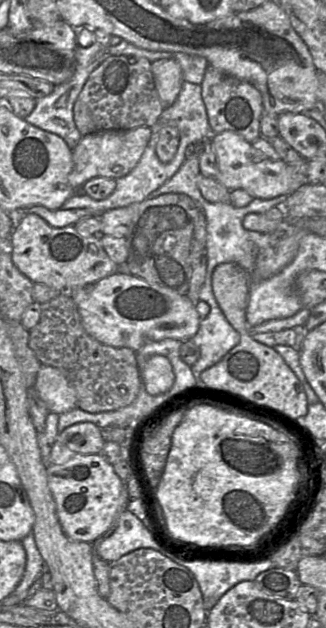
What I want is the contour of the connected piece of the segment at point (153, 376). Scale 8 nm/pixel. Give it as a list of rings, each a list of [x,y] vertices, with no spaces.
[[[163,355],[148,357],[140,368],[140,376],[142,386],[151,396],[168,392],[175,381],[172,364]]]

